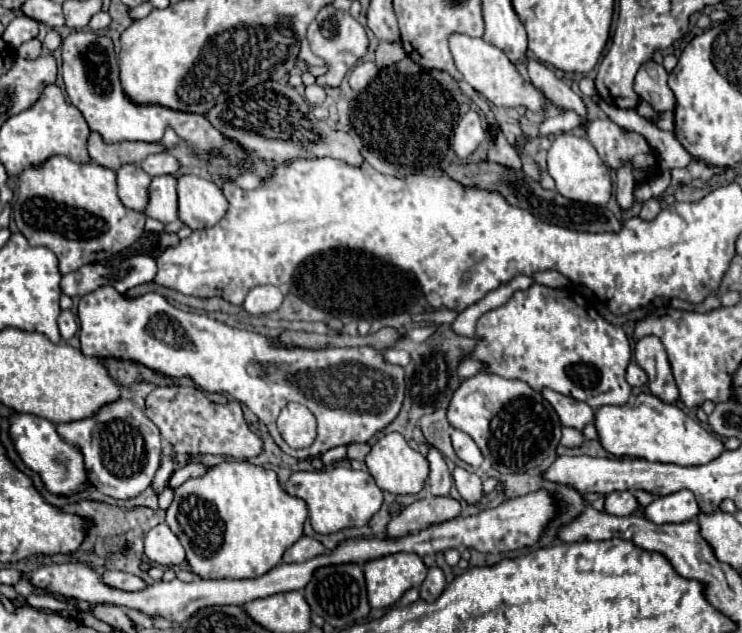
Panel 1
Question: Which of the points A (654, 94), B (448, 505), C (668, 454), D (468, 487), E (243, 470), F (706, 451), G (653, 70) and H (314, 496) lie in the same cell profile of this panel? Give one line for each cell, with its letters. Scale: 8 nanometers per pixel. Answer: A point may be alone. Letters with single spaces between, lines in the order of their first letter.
A G
B
C F
D
E
H

